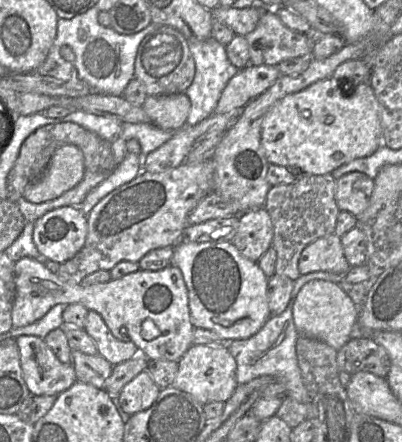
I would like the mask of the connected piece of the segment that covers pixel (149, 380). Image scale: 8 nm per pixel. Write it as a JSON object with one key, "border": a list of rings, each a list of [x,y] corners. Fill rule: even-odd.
{"border":[[[145,369],[121,389],[118,398],[124,412],[131,416],[151,407],[160,391],[161,388]]]}

